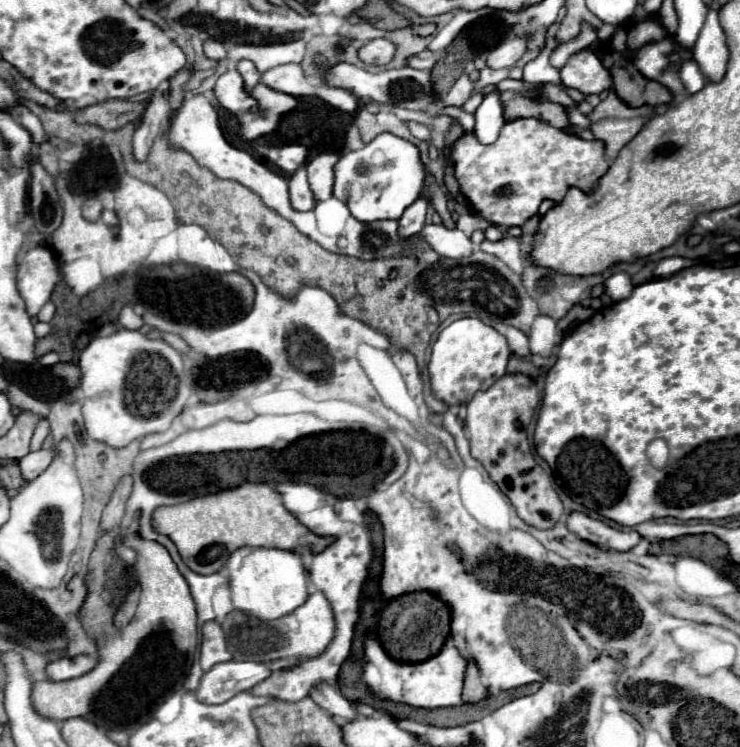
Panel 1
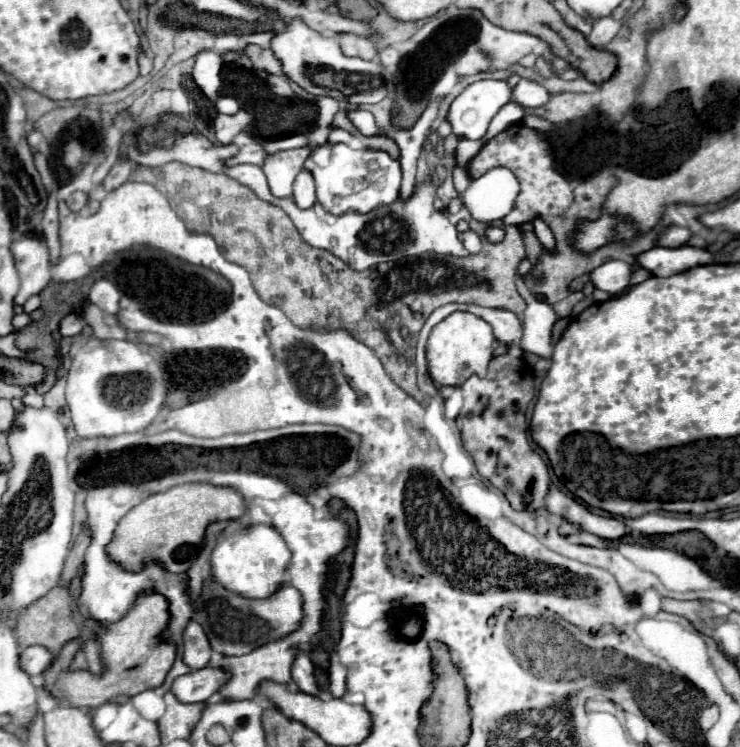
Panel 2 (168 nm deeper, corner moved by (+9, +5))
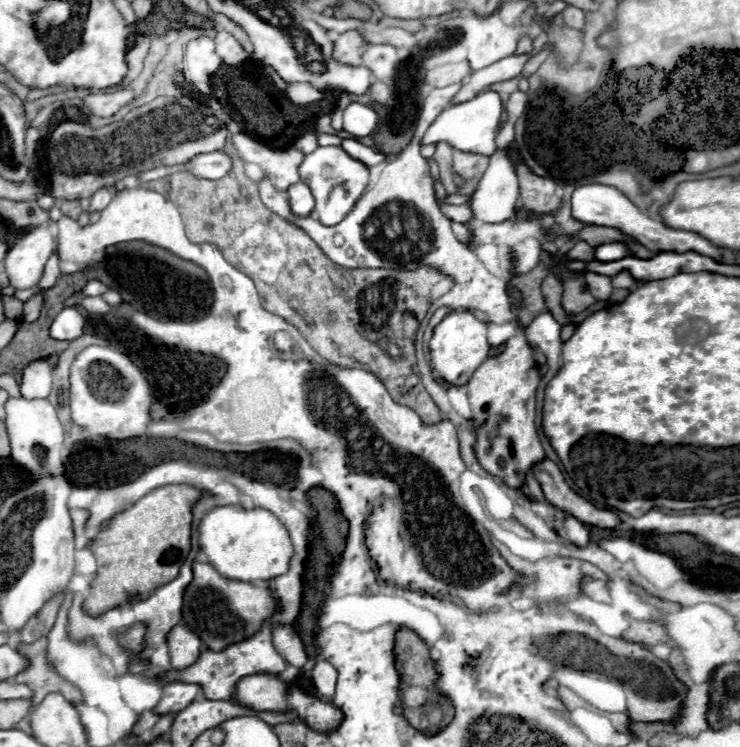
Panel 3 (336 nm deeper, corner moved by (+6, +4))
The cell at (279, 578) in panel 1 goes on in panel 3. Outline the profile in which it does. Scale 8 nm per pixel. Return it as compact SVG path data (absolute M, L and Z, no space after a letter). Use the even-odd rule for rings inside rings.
M212 509L200 523L200 547L220 575L236 581L270 581L288 571L292 559L292 543L286 527L266 509Z

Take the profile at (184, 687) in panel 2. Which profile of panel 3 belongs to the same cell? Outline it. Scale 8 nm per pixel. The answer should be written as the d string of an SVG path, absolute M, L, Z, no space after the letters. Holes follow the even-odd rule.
M172 681L172 683L166 683L162 691L164 691L162 699L154 711L160 715L168 715L168 713L178 713L184 707L188 707L188 703L192 703L202 693L202 687L196 683Z

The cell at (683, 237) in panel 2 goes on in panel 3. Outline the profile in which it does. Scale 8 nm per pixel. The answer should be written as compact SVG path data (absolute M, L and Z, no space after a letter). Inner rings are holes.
M582 185L572 193L572 215L574 219L582 223L594 223L594 225L606 225L606 227L616 227L622 233L634 237L638 243L642 243L646 249L658 253L658 251L676 251L676 253L686 253L686 251L696 251L702 255L708 255L716 261L720 261L720 251L714 243L708 243L702 235L696 235L692 231L680 231L672 229L662 221L656 221L642 211L638 211L618 189L608 187L608 185Z

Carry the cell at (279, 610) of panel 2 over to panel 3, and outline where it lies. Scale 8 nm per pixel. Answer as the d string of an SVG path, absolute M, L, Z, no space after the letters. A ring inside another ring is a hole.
M194 561L192 569L194 569L194 579L186 587L182 615L186 625L212 651L224 651L224 647L230 647L232 643L250 639L252 635L256 635L256 631L260 631L262 623L270 619L278 609L276 597L272 595L268 585L260 587L252 583L224 579L212 565L200 561Z

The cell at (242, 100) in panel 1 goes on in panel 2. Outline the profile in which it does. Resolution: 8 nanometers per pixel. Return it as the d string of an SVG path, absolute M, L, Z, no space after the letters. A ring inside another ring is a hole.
M201 50L195 54L195 66L193 66L193 80L201 88L201 92L207 98L219 96L221 88L221 56L211 50Z

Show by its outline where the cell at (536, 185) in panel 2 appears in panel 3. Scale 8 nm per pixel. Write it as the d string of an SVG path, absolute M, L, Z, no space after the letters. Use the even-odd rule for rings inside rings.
M522 159L516 163L520 181L520 211L540 211L540 215L554 215L560 209L560 197L556 195L556 183L552 179L538 177Z

